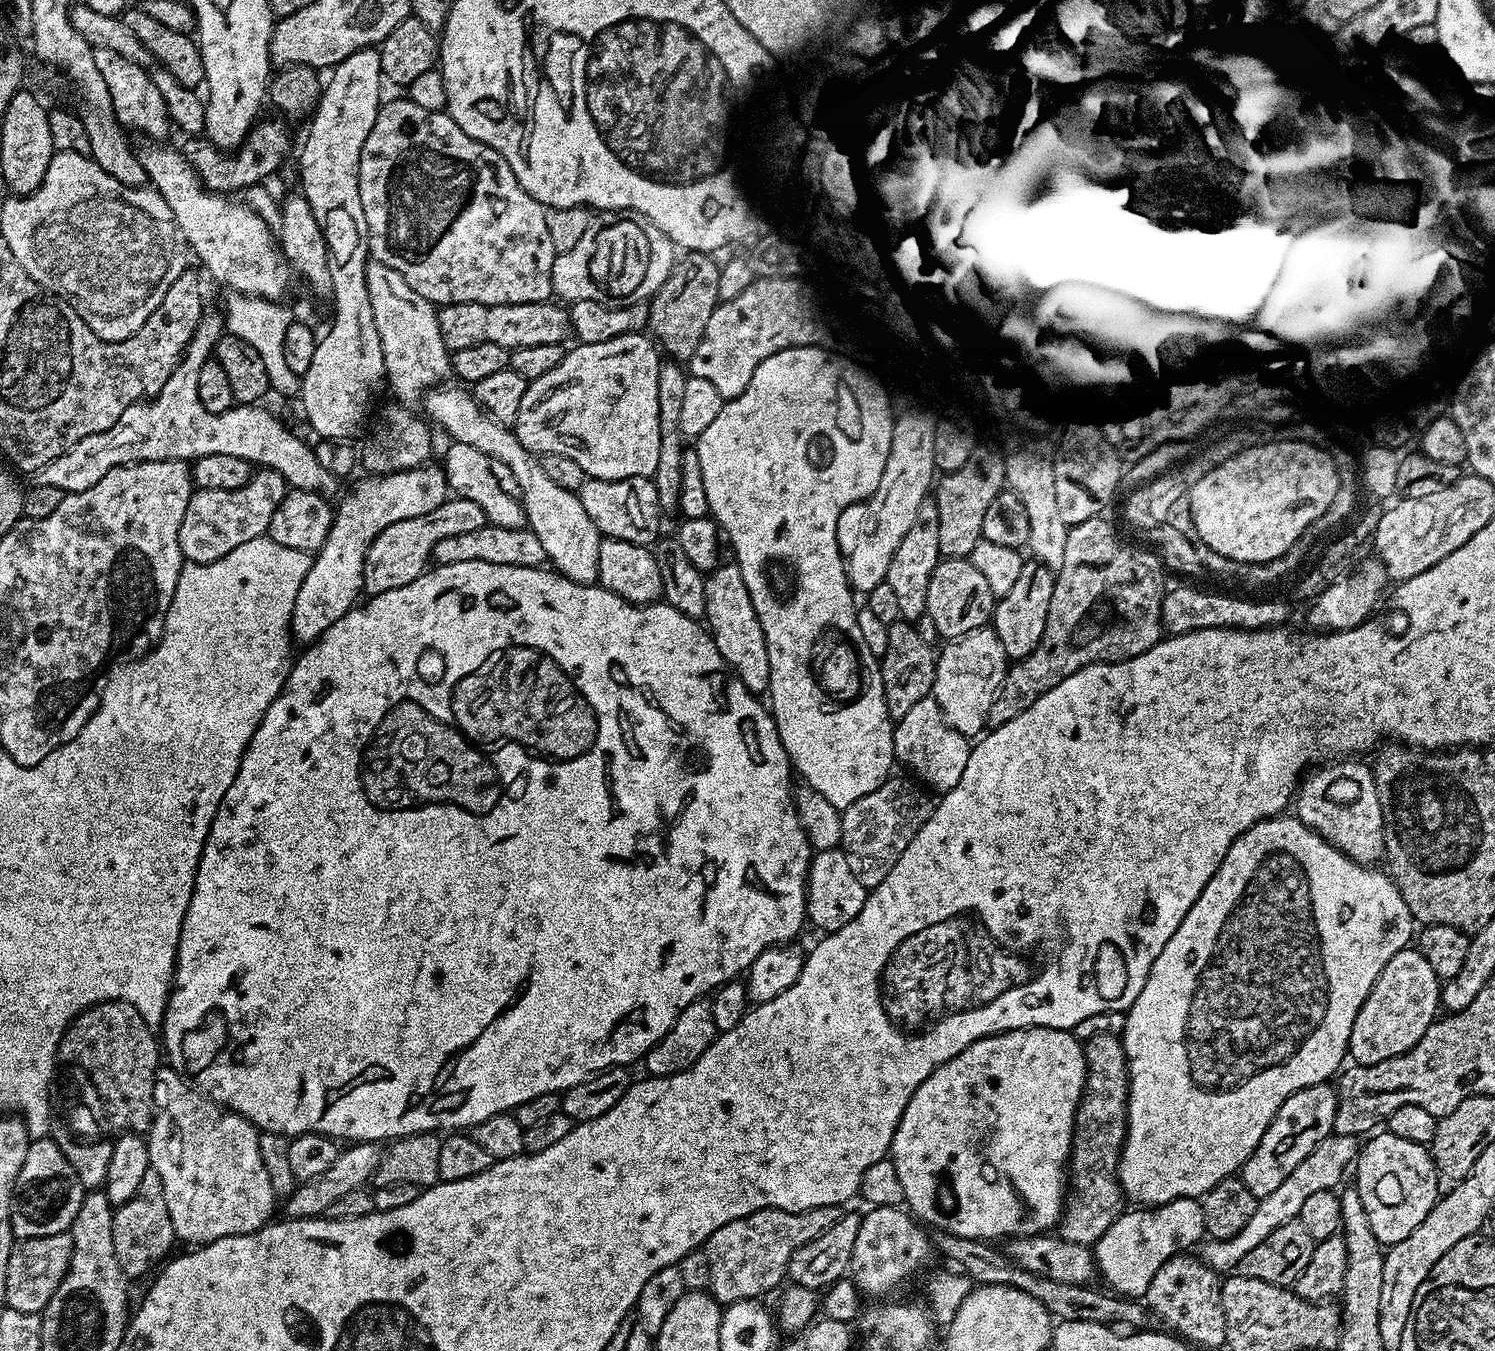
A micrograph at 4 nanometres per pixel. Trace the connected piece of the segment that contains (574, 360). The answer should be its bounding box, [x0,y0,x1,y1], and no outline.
[515,332,662,480]

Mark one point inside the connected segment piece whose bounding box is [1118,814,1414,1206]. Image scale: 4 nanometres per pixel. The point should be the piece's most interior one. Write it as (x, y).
(1253, 999)

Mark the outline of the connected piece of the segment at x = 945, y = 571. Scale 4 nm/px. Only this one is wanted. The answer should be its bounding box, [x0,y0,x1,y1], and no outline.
[926,558,997,641]

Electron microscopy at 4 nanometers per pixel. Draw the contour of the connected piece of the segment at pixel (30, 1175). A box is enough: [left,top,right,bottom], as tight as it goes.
[12,1138,85,1239]

